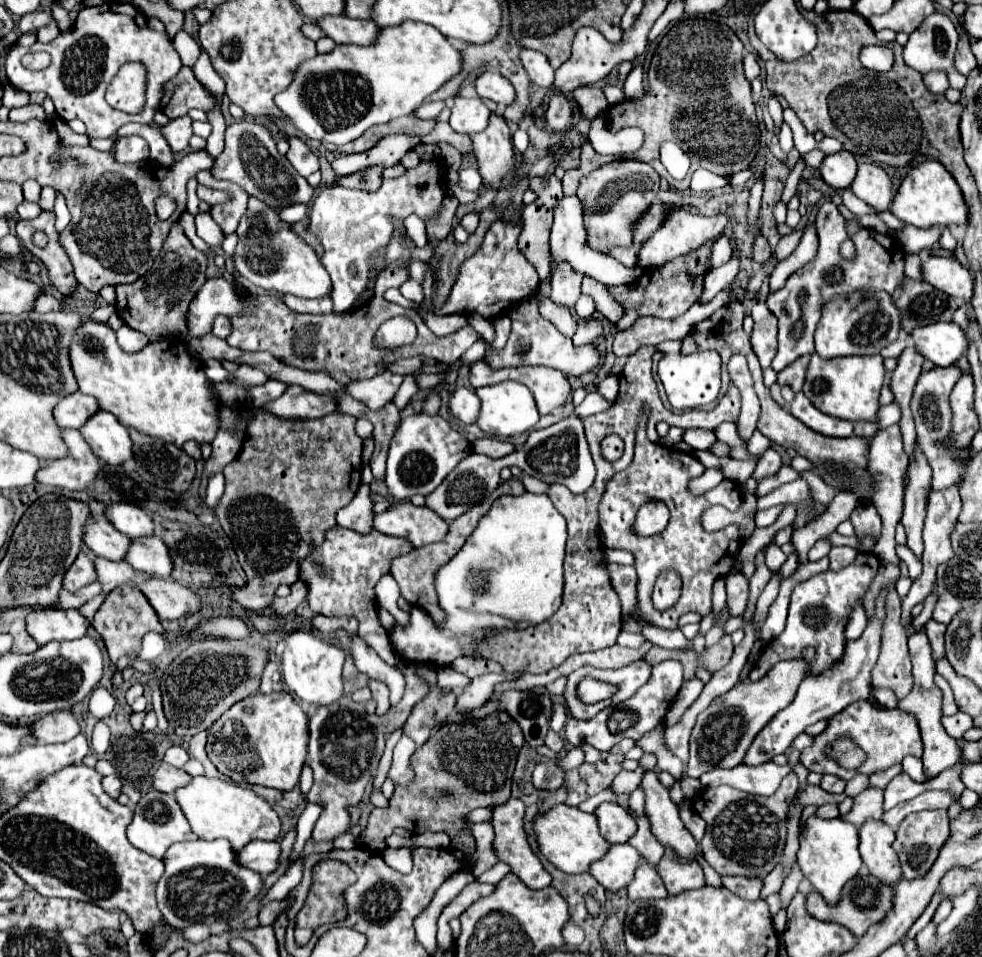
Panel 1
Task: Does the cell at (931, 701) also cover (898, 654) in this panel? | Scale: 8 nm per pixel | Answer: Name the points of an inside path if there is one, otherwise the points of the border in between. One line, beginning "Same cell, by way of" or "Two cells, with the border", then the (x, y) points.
Two cells, with the border (899, 701), (903, 700), (904, 698), (906, 698), (906, 696), (908, 696), (913, 686), (911, 658), (909, 655), (909, 648), (907, 643), (909, 632)

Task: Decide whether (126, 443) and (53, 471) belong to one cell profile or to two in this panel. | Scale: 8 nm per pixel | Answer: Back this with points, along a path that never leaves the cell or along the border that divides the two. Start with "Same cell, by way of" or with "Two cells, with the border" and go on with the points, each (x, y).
Two cells, with the border (79, 429), (80, 434), (92, 449), (92, 452), (100, 460), (103, 460), (103, 463)

